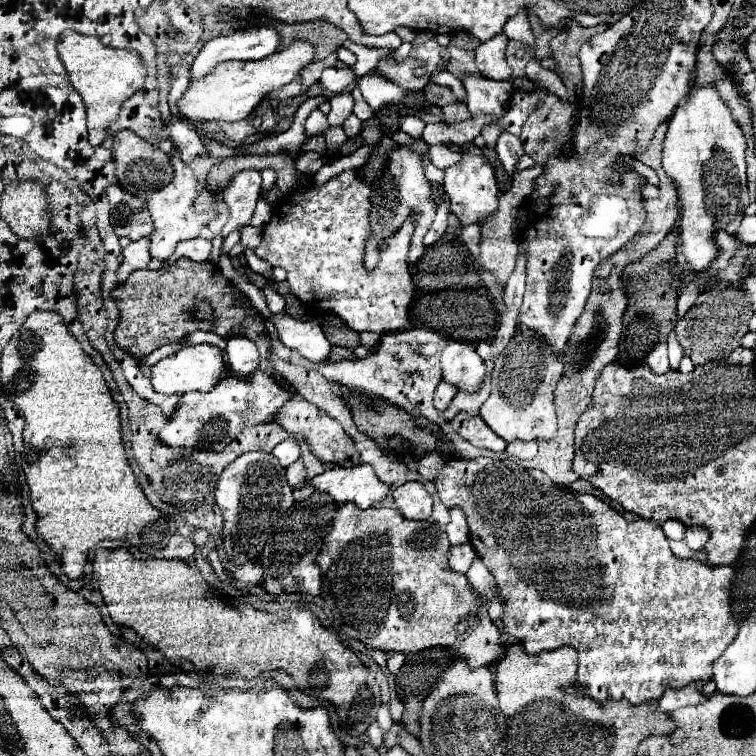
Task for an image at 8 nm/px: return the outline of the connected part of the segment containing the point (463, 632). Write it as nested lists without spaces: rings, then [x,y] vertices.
[[[345,503],[337,509],[333,529],[325,537],[323,549],[317,555],[323,577],[321,595],[345,635],[363,641],[369,647],[417,653],[443,645],[455,649],[457,657],[471,661],[473,667],[489,665],[505,655],[501,629],[489,619],[485,599],[469,587],[467,577],[449,567],[449,549],[451,543],[447,533],[435,523],[409,521],[397,509],[371,507],[363,511],[355,503]]]

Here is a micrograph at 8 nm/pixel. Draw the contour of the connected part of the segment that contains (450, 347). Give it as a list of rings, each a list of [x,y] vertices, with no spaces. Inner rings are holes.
[[[447,341],[441,355],[443,377],[463,391],[475,391],[485,377],[483,359],[475,351],[473,343],[467,341]]]

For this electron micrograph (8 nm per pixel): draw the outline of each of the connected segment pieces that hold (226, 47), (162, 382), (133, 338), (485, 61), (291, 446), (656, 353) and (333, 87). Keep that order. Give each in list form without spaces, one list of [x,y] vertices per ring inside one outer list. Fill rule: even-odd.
[[[247,27],[205,41],[191,65],[191,79],[205,79],[219,63],[231,59],[255,61],[271,55],[279,45],[279,35],[271,27]]]
[[[193,345],[185,347],[165,359],[161,359],[157,365],[153,365],[151,381],[155,391],[159,393],[189,393],[189,391],[211,391],[219,381],[227,377],[227,367],[223,363],[223,349],[217,345]]]
[[[181,257],[163,269],[155,269],[155,271],[143,269],[129,275],[129,279],[113,291],[113,297],[117,299],[117,307],[121,311],[121,321],[115,331],[115,341],[121,347],[133,351],[133,355],[137,357],[149,355],[151,351],[155,351],[155,347],[181,341],[183,337],[187,337],[197,329],[197,323],[193,323],[193,319],[187,319],[185,315],[189,303],[193,303],[197,295],[205,295],[205,299],[213,303],[213,311],[217,311],[217,327],[207,327],[205,331],[213,331],[219,335],[227,335],[233,331],[245,335],[247,339],[257,343],[257,349],[261,353],[261,369],[273,371],[273,367],[267,361],[267,351],[271,347],[263,327],[263,319],[257,313],[247,313],[241,307],[241,303],[235,301],[235,293],[229,279],[211,261],[193,261]]]
[[[499,33],[475,49],[475,65],[483,77],[497,81],[505,81],[511,77],[511,67],[505,61],[507,43],[509,39]]]
[[[289,437],[289,439],[281,441],[281,443],[273,449],[273,455],[279,459],[279,463],[281,463],[283,467],[291,465],[291,463],[293,463],[293,461],[297,461],[297,459],[299,459],[299,455],[301,455],[299,441],[297,441],[295,437]]]
[[[663,343],[661,347],[655,347],[651,355],[647,357],[647,365],[655,375],[663,375],[669,371],[669,359],[667,359],[667,345]]]
[[[329,67],[321,73],[321,79],[323,87],[329,91],[329,93],[341,93],[345,91],[349,85],[355,83],[355,71],[351,67],[343,67],[343,69],[337,69],[337,67]]]

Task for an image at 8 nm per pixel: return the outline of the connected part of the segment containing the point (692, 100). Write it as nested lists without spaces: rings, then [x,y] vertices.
[[[713,83],[691,87],[687,99],[677,105],[673,117],[669,119],[669,129],[665,135],[663,147],[663,171],[673,179],[679,195],[679,215],[681,215],[681,241],[683,253],[691,269],[701,271],[709,267],[709,263],[717,255],[717,247],[713,247],[711,235],[719,229],[737,233],[739,223],[743,219],[743,211],[749,205],[747,195],[747,179],[745,179],[745,135],[739,123],[733,119],[729,105],[721,99],[717,87]]]

